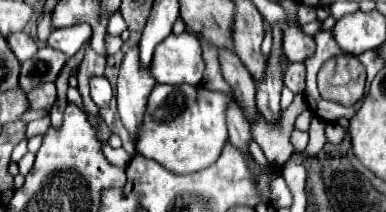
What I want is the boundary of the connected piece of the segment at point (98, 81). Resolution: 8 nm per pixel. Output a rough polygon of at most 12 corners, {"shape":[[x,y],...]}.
{"shape":[[105,77],[89,79],[91,99],[99,109],[109,105],[113,89]]}

